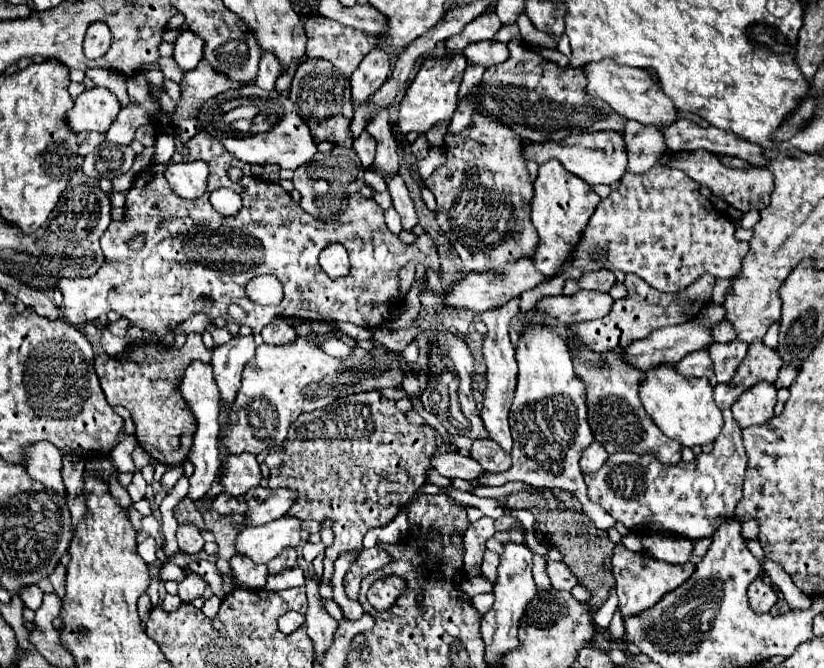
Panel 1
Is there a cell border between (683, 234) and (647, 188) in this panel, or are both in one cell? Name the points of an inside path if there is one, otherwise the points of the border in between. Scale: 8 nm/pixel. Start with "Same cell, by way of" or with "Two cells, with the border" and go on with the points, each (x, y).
Same cell, by way of (667, 210)

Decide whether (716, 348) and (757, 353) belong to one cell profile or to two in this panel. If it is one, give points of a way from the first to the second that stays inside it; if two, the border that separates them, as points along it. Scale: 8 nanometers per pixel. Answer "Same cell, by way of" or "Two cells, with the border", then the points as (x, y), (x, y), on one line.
Two cells, with the border (729, 384), (747, 354), (748, 344)

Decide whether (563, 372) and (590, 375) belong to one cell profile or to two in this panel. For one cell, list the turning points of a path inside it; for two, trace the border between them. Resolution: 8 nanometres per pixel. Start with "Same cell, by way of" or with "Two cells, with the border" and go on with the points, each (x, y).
Two cells, with the border (568, 341), (568, 348), (570, 349), (572, 355), (575, 373), (579, 376), (579, 379), (583, 381), (584, 386), (586, 387), (588, 420), (596, 440)

